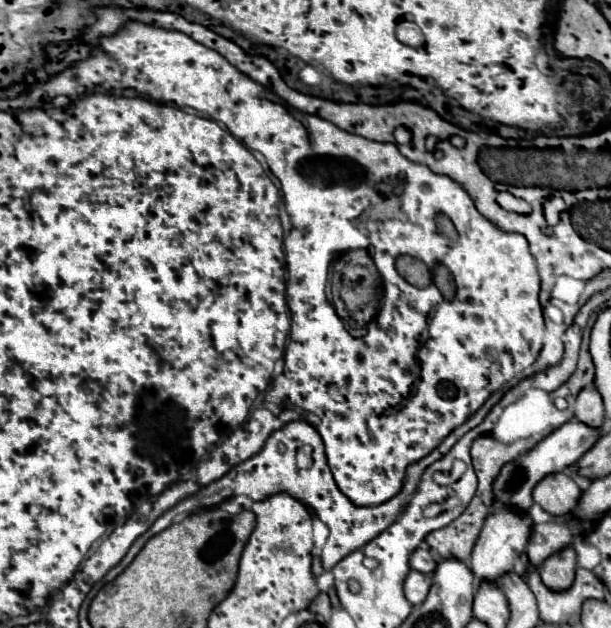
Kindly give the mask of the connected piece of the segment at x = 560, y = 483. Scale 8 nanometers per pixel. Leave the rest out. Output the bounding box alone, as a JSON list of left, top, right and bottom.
[533,473,581,517]

